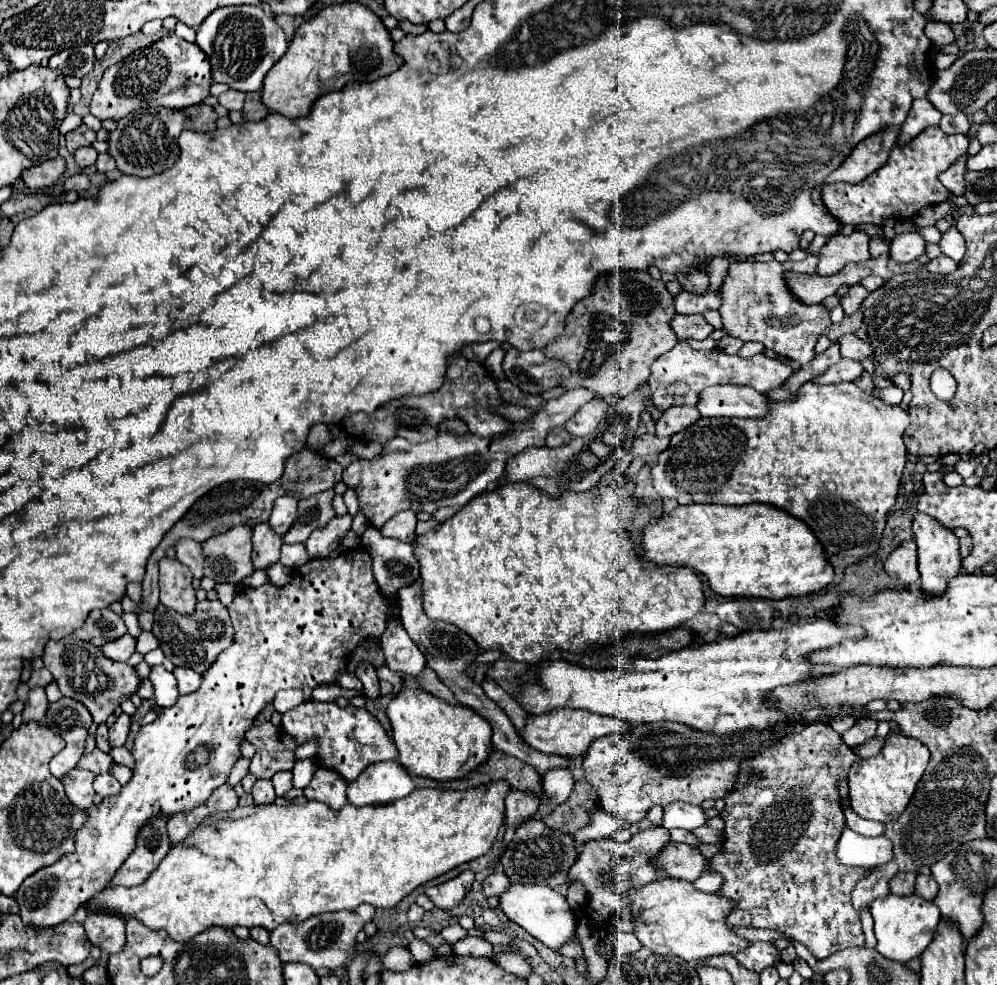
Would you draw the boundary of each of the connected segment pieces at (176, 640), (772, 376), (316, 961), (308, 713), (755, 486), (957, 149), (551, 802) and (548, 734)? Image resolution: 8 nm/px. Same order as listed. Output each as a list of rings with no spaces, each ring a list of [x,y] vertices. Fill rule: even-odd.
[[[203,600],[197,602],[197,608],[193,614],[183,616],[175,610],[169,610],[167,606],[155,608],[155,622],[153,622],[153,634],[161,644],[161,650],[175,666],[187,666],[199,674],[207,672],[209,666],[215,662],[215,658],[231,646],[233,642],[233,626],[229,620],[227,608],[219,600]]]
[[[679,342],[669,352],[661,354],[653,362],[653,374],[649,376],[651,386],[651,406],[669,408],[669,406],[683,406],[683,404],[697,404],[699,392],[707,386],[715,384],[739,384],[739,386],[751,386],[757,392],[767,392],[771,388],[779,388],[793,370],[787,364],[781,364],[779,360],[773,360],[765,354],[755,354],[751,358],[739,358],[723,354],[719,348],[713,350],[693,350],[685,342]]]
[[[361,904],[355,910],[341,910],[333,914],[319,914],[299,924],[281,924],[271,932],[271,946],[279,952],[283,962],[305,962],[311,968],[341,968],[345,966],[357,952],[355,936],[363,928],[365,922],[373,918],[375,908],[369,904]]]
[[[307,700],[293,710],[287,710],[281,716],[283,730],[297,740],[297,744],[307,742],[309,738],[319,740],[319,766],[327,766],[339,772],[347,782],[355,780],[369,764],[395,760],[397,748],[385,734],[383,726],[375,716],[371,716],[365,708],[355,708],[353,704],[339,708],[335,702],[317,702]]]
[[[807,382],[805,386],[801,386],[801,390],[797,390],[793,394],[793,398],[769,402],[769,414],[765,418],[727,418],[727,424],[723,424],[723,418],[699,418],[693,426],[671,436],[667,450],[663,450],[657,456],[657,464],[655,462],[651,464],[651,478],[653,478],[655,490],[661,498],[675,498],[683,506],[685,504],[753,504],[753,502],[777,506],[777,508],[801,518],[805,524],[809,524],[809,528],[819,538],[819,542],[823,544],[823,548],[829,556],[843,554],[843,556],[863,558],[877,550],[883,528],[885,528],[885,516],[891,510],[891,506],[895,504],[903,466],[907,460],[907,450],[903,444],[903,430],[907,426],[909,426],[909,416],[901,406],[885,404],[883,400],[873,398],[871,394],[859,390],[853,382],[841,382],[841,384],[833,384],[833,386],[815,386],[815,384]]]
[[[931,126],[915,136],[907,144],[895,144],[889,160],[877,174],[865,178],[865,182],[849,184],[825,184],[821,188],[821,198],[825,208],[839,220],[847,224],[881,224],[883,218],[913,218],[921,208],[929,204],[945,202],[951,192],[941,186],[937,176],[947,170],[959,156],[969,148],[969,138],[965,134],[945,134],[939,126]]]
[[[551,770],[543,776],[543,794],[545,800],[539,804],[537,812],[533,814],[533,818],[543,820],[545,816],[549,816],[561,802],[565,802],[573,790],[573,776],[569,770]]]
[[[555,710],[551,714],[541,714],[541,716],[529,716],[525,726],[517,730],[521,740],[525,744],[533,746],[539,752],[545,754],[557,754],[557,756],[581,756],[589,748],[589,744],[605,734],[623,734],[629,732],[629,726],[623,720],[611,718],[611,716],[597,716],[587,710]]]

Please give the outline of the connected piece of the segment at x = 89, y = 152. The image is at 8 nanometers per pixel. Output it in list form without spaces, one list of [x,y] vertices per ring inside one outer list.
[[[87,146],[87,148],[79,148],[75,154],[75,162],[81,166],[81,168],[87,168],[87,166],[93,166],[95,160],[97,160],[97,152],[93,146]]]

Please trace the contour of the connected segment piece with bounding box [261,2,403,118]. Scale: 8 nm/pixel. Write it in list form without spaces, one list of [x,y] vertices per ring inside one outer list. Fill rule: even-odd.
[[[343,2],[341,6],[329,6],[329,8],[323,8],[311,20],[303,22],[295,30],[295,36],[293,36],[287,52],[267,72],[267,76],[263,80],[261,102],[269,110],[275,110],[289,118],[307,116],[307,114],[311,114],[311,108],[317,102],[317,98],[321,98],[329,92],[339,92],[349,82],[373,82],[375,78],[389,76],[401,68],[401,62],[403,62],[403,58],[395,54],[389,30],[383,26],[381,18],[371,8],[367,8],[359,2]]]

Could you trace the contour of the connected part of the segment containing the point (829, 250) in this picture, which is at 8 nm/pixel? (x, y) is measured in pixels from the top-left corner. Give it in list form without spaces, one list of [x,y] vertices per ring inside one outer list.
[[[855,230],[849,236],[829,236],[825,246],[819,252],[815,252],[815,256],[819,258],[817,272],[829,276],[839,272],[847,262],[869,260],[869,240],[871,238],[863,230]]]

